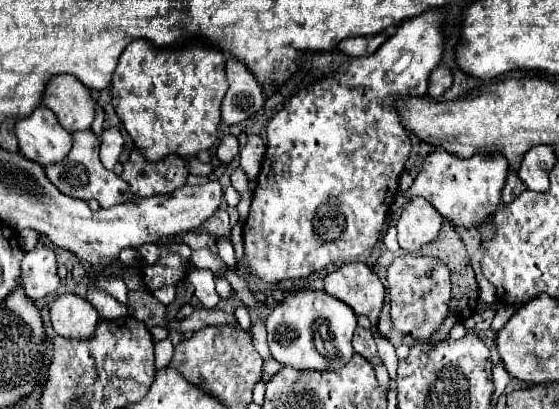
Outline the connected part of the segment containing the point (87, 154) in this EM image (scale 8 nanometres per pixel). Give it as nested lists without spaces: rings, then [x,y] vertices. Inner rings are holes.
[[[87,129],[87,131],[75,131],[73,135],[73,149],[69,151],[69,155],[53,165],[45,167],[47,177],[59,187],[61,193],[67,193],[69,197],[77,197],[77,199],[99,199],[101,207],[109,207],[109,205],[117,205],[117,203],[125,203],[125,201],[133,201],[135,195],[129,191],[129,185],[117,177],[113,171],[107,171],[101,161],[99,161],[99,137]]]

